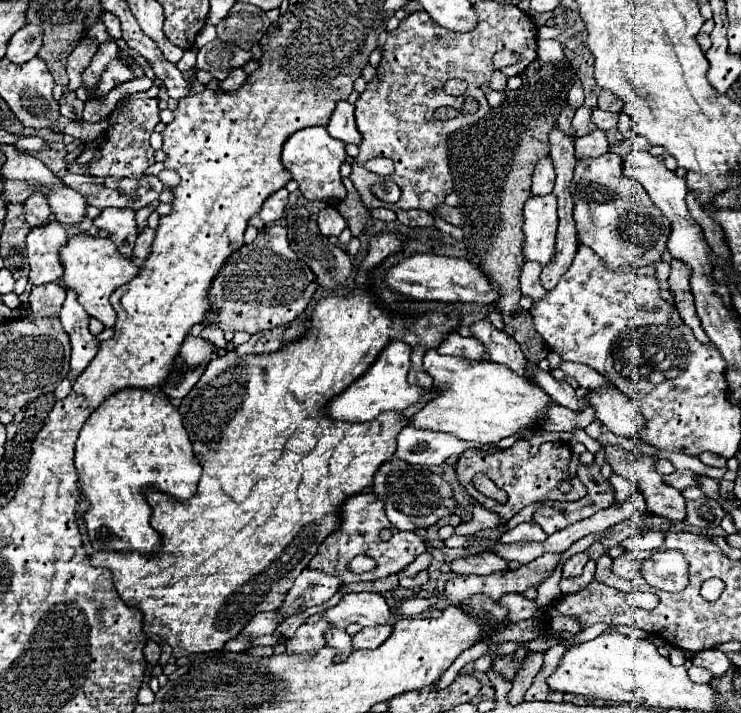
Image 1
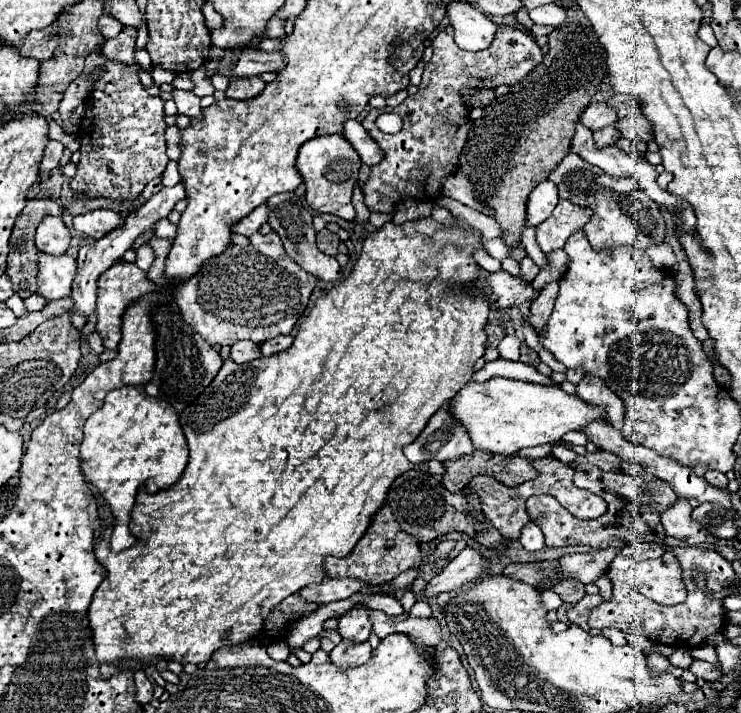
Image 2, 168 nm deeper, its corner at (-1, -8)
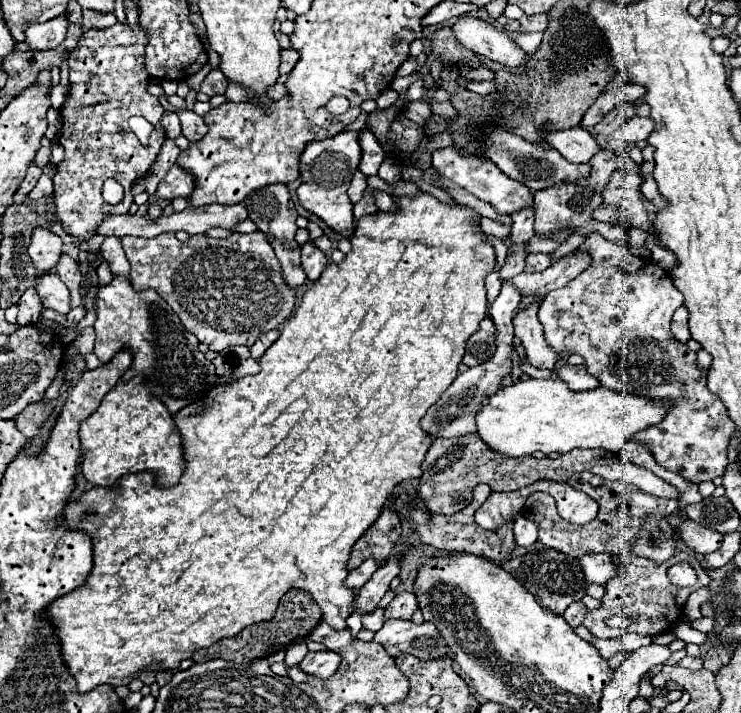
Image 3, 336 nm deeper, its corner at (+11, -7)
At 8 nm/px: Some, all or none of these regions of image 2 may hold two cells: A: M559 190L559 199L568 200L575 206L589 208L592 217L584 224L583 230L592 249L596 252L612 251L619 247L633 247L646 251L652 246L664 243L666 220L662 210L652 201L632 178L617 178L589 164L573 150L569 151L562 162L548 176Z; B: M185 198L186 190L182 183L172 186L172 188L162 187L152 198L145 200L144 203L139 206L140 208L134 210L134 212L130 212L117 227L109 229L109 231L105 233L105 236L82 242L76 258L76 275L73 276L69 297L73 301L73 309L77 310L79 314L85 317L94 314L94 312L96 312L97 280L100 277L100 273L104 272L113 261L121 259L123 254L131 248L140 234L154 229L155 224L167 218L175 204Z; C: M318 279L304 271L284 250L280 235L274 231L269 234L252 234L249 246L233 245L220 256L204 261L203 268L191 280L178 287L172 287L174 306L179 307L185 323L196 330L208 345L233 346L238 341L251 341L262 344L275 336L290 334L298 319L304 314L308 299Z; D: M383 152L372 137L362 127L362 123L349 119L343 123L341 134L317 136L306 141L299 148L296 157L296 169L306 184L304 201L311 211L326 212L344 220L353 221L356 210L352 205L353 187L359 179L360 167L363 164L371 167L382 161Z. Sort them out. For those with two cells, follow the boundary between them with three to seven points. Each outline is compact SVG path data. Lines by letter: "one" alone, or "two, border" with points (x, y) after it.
A: one
B: one
C: one
D: two, border (341, 134), (353, 149), (363, 163)

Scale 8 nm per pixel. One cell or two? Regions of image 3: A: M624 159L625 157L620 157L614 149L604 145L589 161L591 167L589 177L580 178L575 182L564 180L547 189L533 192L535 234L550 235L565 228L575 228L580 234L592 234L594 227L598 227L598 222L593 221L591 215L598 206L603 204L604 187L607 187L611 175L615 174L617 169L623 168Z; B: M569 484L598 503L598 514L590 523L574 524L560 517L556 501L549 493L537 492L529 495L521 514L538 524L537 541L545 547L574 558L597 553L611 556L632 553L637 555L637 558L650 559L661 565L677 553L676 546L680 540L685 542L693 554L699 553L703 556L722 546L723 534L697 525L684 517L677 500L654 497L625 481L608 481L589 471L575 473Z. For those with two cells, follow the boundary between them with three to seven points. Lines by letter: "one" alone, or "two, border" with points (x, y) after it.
A: one
B: two, border (681, 513), (677, 513), (670, 520), (680, 539)

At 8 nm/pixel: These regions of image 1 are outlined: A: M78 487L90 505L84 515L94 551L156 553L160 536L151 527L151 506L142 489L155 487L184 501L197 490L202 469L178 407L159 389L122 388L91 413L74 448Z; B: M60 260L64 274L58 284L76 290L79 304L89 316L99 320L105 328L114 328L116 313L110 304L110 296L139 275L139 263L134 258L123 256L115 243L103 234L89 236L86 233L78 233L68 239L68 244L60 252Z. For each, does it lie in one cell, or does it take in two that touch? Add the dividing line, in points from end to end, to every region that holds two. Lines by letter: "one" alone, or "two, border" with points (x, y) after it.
A: one
B: one

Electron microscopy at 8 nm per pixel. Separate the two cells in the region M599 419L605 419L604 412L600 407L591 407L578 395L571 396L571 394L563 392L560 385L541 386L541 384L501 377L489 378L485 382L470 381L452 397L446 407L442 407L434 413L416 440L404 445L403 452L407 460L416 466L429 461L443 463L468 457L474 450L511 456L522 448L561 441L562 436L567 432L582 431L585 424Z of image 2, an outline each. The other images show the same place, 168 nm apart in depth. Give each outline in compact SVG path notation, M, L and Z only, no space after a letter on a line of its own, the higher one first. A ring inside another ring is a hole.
M501 377L468 382L447 403L446 410L464 427L475 450L505 456L522 448L561 441L567 432L582 431L585 424L605 419L600 407L591 407L578 395L563 392L560 385L541 386Z
M446 407L440 408L434 413L434 416L428 420L426 427L420 431L416 440L404 445L403 452L407 460L412 465L423 465L429 461L447 462L458 458L468 457L474 452L472 442L469 440L468 434L464 427L457 423L456 419L452 419Z

